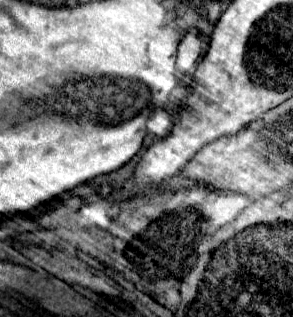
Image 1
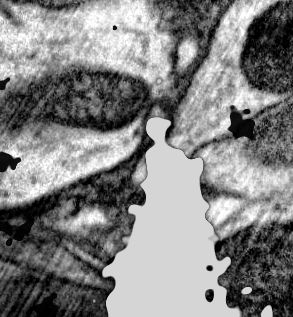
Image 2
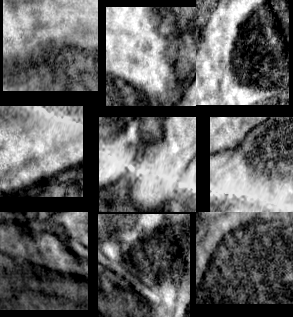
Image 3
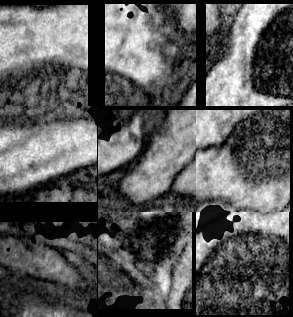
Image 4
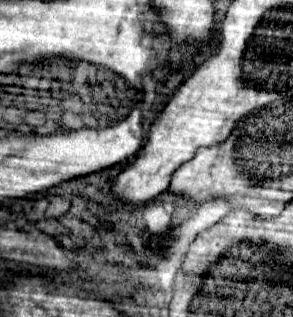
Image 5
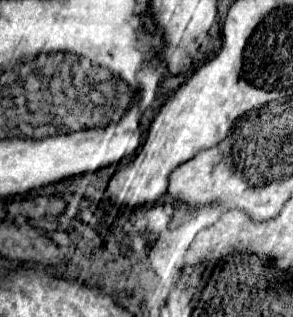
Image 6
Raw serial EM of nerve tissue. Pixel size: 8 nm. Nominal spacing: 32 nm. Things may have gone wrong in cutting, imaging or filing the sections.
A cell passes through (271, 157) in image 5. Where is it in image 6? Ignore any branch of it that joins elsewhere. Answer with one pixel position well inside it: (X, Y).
(252, 171)

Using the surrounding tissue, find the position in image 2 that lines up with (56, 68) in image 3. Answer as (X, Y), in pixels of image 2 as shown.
(60, 84)

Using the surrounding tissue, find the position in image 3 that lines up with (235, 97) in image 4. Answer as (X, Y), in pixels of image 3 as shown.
(214, 90)

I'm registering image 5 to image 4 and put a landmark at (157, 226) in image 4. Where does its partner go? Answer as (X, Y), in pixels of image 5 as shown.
(161, 234)

